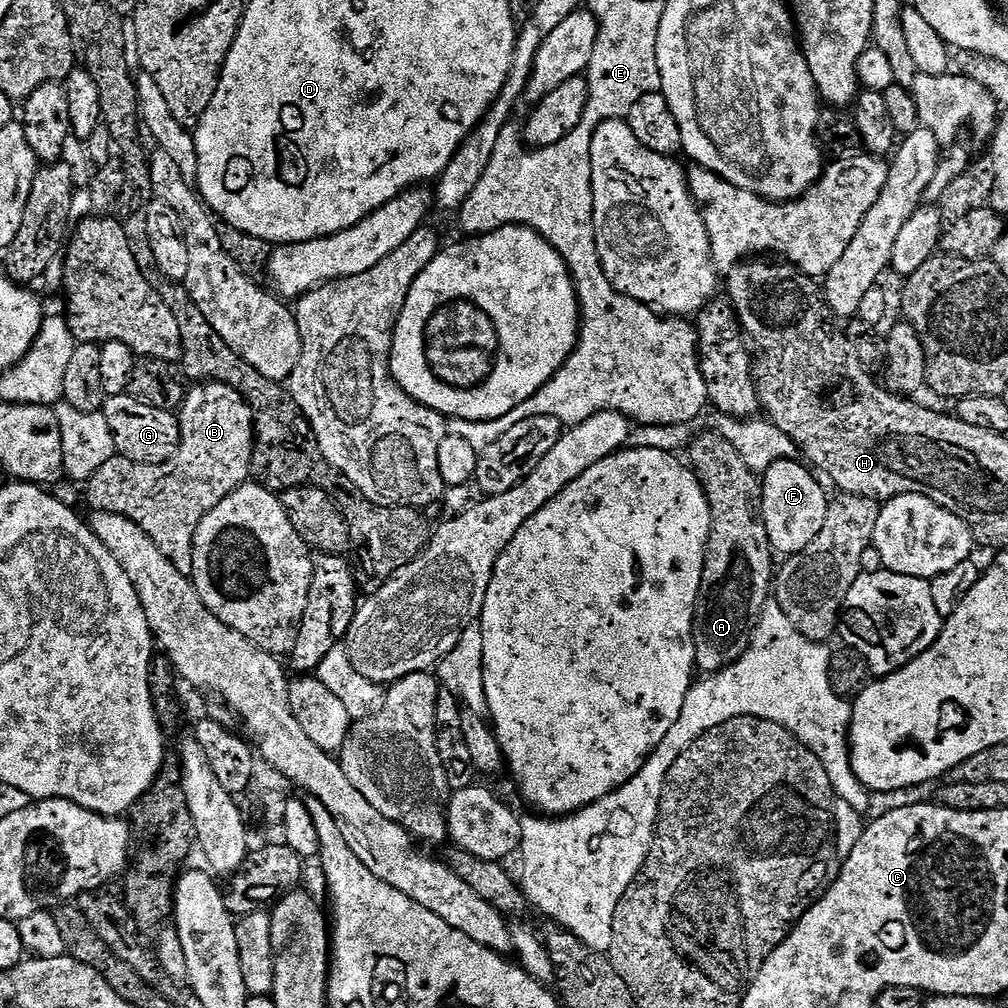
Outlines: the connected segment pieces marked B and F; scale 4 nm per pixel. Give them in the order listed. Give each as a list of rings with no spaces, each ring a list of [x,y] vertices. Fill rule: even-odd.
[[[200,382],[187,389],[183,404],[178,409],[180,417],[180,445],[169,460],[148,464],[113,454],[95,470],[84,486],[84,500],[95,512],[118,513],[134,521],[182,573],[189,573],[193,566],[194,534],[198,522],[218,502],[222,501],[252,476],[252,445],[256,438],[252,408],[244,395],[228,384]]]
[[[776,458],[763,473],[761,488],[763,505],[760,507],[764,515],[766,534],[770,538],[773,549],[777,553],[784,552],[785,557],[806,550],[810,542],[822,530],[822,522],[826,522],[829,497],[814,475],[801,461],[794,458]],[[812,474],[812,475],[811,475]]]

